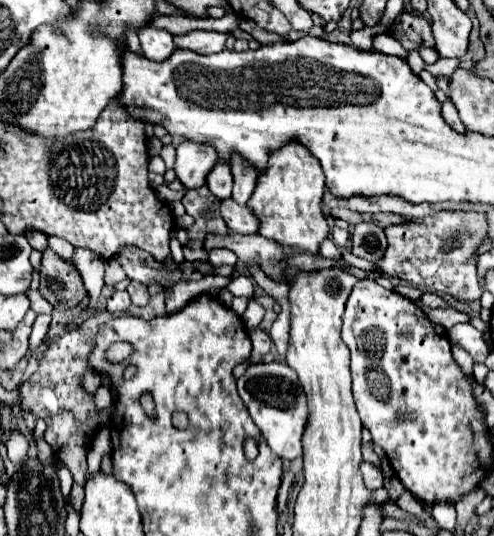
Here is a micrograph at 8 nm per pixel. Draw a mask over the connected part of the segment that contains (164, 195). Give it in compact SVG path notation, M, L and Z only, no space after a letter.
M163 183L161 186L158 186L155 189L155 192L160 200L167 203L171 203L177 200L180 201L185 193L184 190L178 192L171 190L165 183Z

